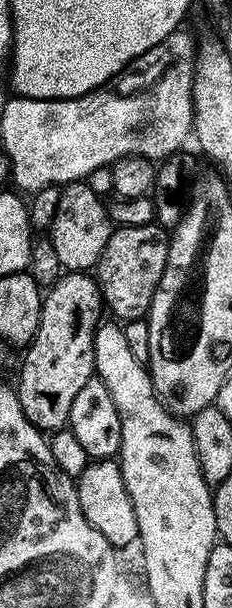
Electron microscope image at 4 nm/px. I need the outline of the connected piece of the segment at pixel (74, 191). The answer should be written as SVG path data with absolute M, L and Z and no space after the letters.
M73 181L61 190L59 205L47 236L53 244L53 253L62 265L62 270L89 271L103 255L103 247L107 247L107 239L111 239L114 228L115 222L109 218L109 206L102 194L91 191L85 181Z

